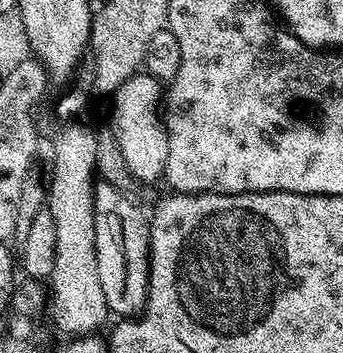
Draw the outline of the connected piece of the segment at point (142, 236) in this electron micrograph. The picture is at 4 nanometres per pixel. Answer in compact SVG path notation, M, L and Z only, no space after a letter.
M99 183L95 186L95 202L93 203L93 211L95 212L95 226L97 227L97 276L101 279L101 292L105 295L105 303L108 310L116 318L119 319L131 319L136 315L142 313L143 304L147 302L147 288L149 287L149 271L151 270L151 254L149 252L151 248L151 227L149 224L148 214L142 213L133 202L130 201L128 194L122 189L117 189L112 185Z

